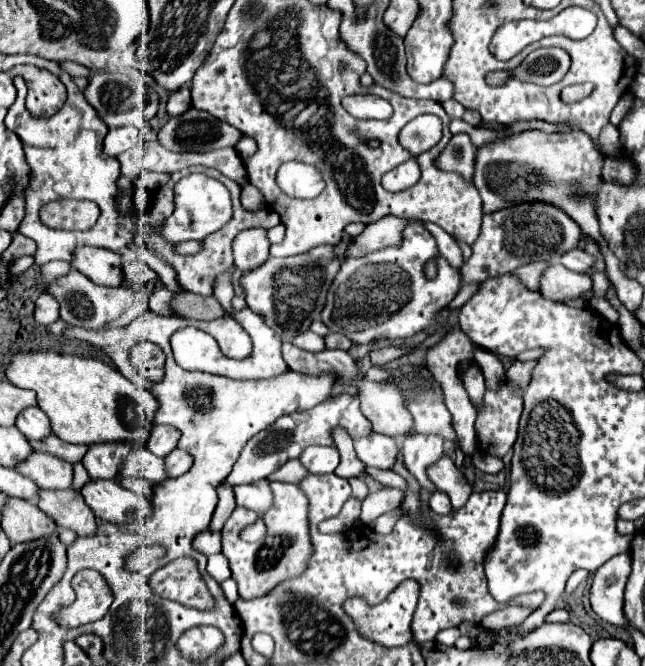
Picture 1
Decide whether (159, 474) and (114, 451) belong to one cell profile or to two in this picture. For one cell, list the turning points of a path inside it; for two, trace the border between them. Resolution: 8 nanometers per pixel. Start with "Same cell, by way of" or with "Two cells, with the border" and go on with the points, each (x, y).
Two cells, with the border (118, 480), (118, 473), (121, 464), (123, 463), (123, 460), (127, 457), (127, 454), (131, 452), (131, 450), (134, 450), (137, 447)

